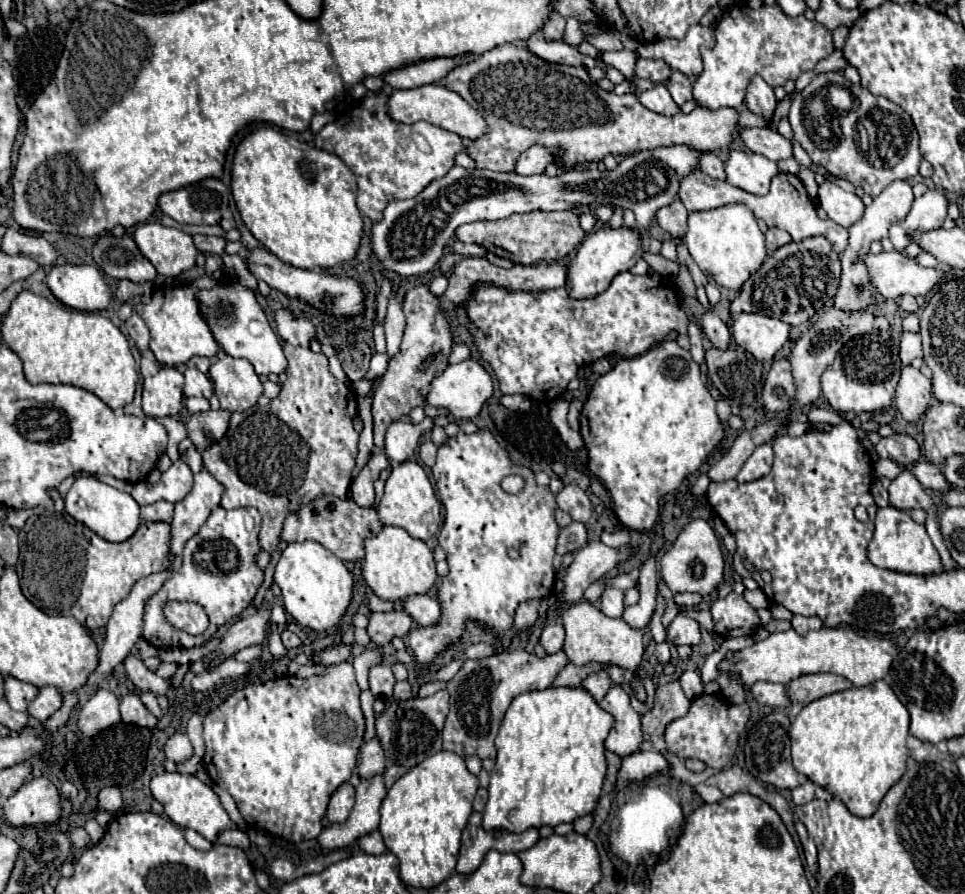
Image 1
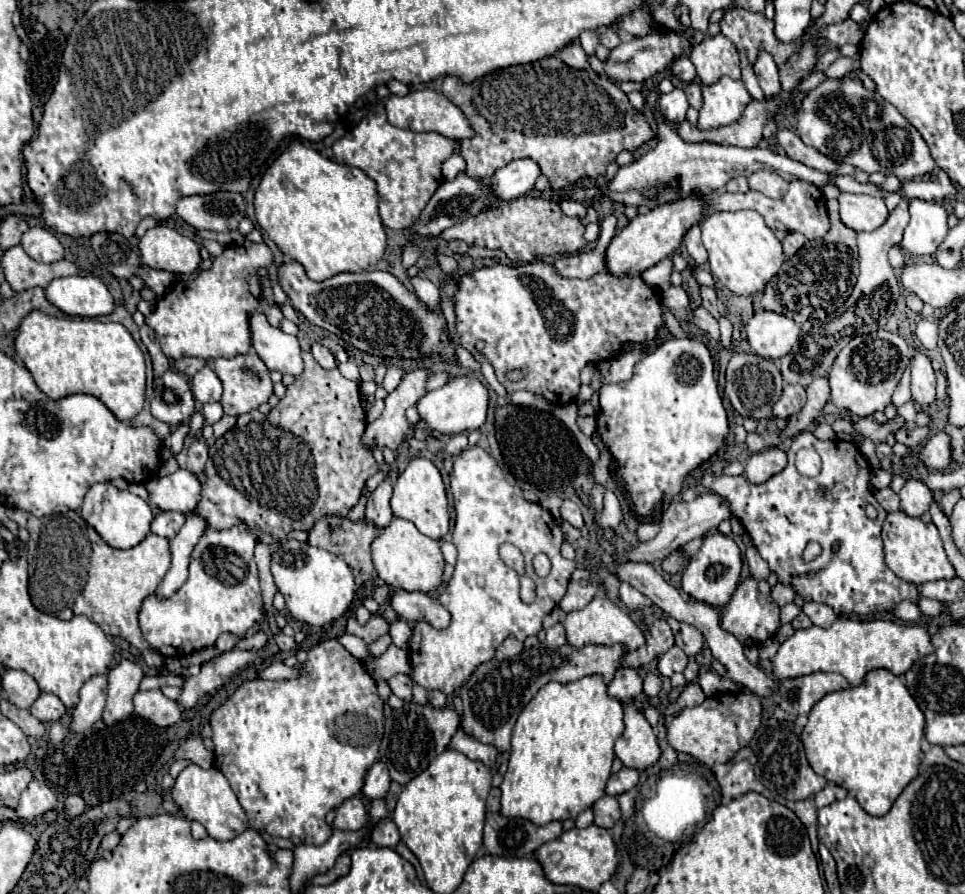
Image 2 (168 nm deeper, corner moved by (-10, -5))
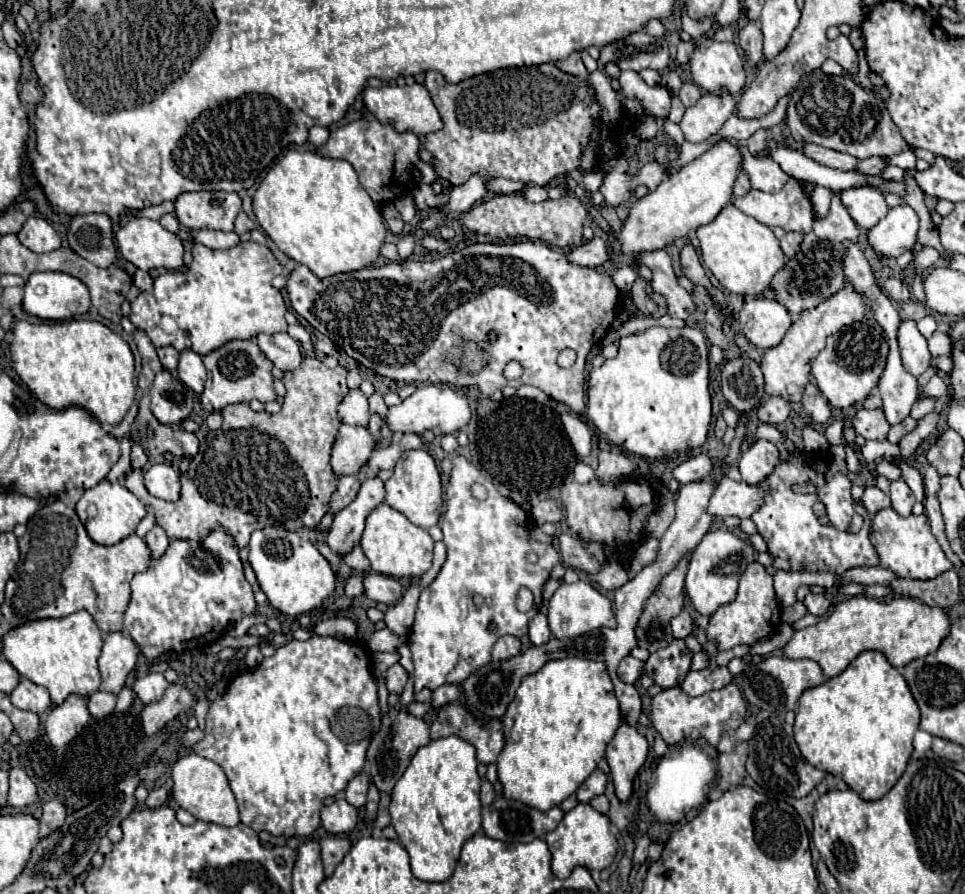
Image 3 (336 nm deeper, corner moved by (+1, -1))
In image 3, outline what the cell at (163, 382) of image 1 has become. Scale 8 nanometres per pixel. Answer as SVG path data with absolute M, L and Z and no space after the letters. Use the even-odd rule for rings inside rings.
M161 370L151 386L151 412L161 424L179 424L193 410L193 392L171 372Z

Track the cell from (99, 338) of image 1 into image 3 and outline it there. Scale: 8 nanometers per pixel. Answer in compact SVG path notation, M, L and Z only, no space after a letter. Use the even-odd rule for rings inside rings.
M25 320L15 322L13 342L9 346L13 368L19 378L29 386L29 390L51 408L65 406L83 406L87 408L101 424L117 424L125 418L127 410L135 398L135 370L133 354L129 344L105 324L95 320L61 320L61 322L41 322L29 324Z

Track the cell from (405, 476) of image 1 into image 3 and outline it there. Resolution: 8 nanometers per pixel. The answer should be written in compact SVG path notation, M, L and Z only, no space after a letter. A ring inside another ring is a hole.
M407 450L401 454L393 468L393 476L385 482L385 504L399 510L415 526L429 530L439 522L441 516L441 478L435 460L427 450Z

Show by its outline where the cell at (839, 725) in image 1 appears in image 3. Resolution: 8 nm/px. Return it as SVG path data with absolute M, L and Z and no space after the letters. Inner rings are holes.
M861 652L839 676L825 680L821 686L805 690L799 698L799 710L795 716L795 742L803 758L833 776L839 776L847 786L863 800L883 798L883 790L889 792L893 784L905 772L907 760L913 752L913 734L919 728L919 708L913 700L905 678L893 668L881 652Z

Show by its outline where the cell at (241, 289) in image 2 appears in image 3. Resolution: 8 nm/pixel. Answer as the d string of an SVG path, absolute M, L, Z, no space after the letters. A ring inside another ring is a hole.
M239 242L227 250L211 250L201 244L193 244L193 262L185 274L163 274L155 278L155 288L151 292L141 292L131 302L131 322L145 330L151 338L153 346L173 346L179 352L193 350L199 356L205 356L231 340L249 340L255 338L257 332L275 334L285 332L285 300L279 290L271 286L271 280L281 270L279 262L271 254L271 250L257 242Z

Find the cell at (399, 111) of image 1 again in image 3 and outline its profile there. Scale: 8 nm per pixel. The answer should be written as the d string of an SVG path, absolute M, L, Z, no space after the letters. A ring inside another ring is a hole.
M413 84L413 86L403 86L403 88L399 88L399 86L365 88L363 102L365 102L367 110L373 112L381 124L391 124L399 132L415 132L417 136L427 136L427 134L443 128L439 110L435 108L435 104L423 84Z

